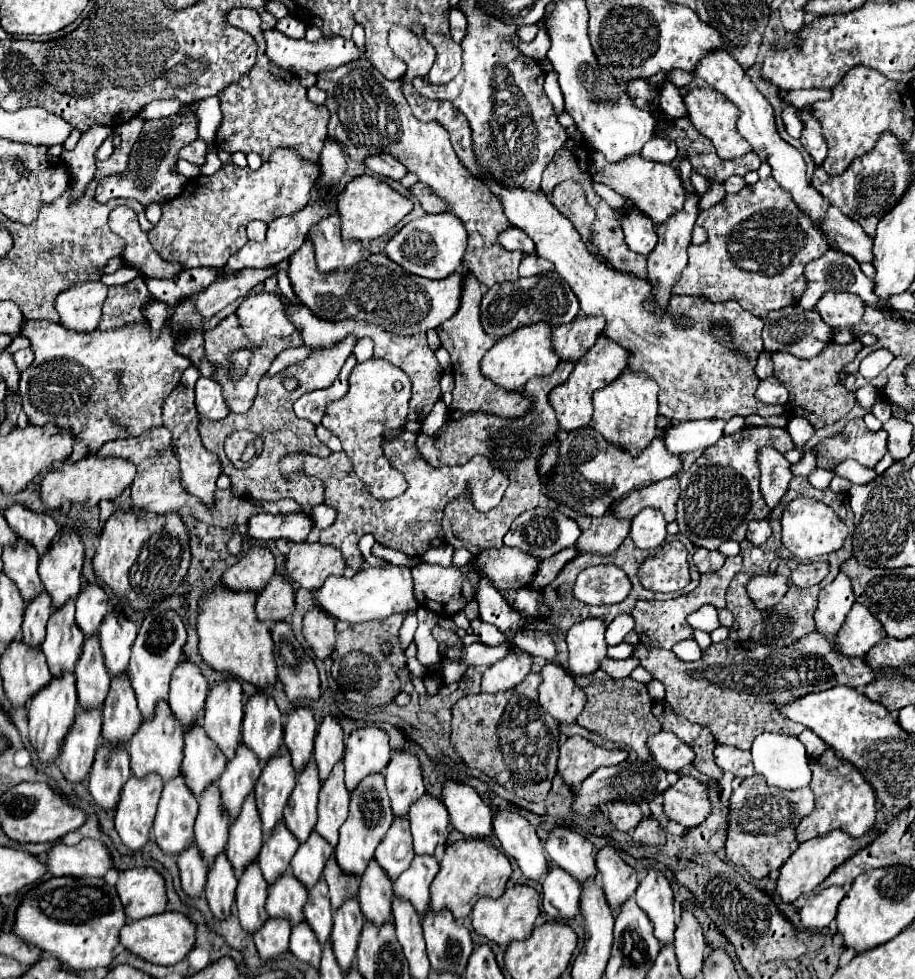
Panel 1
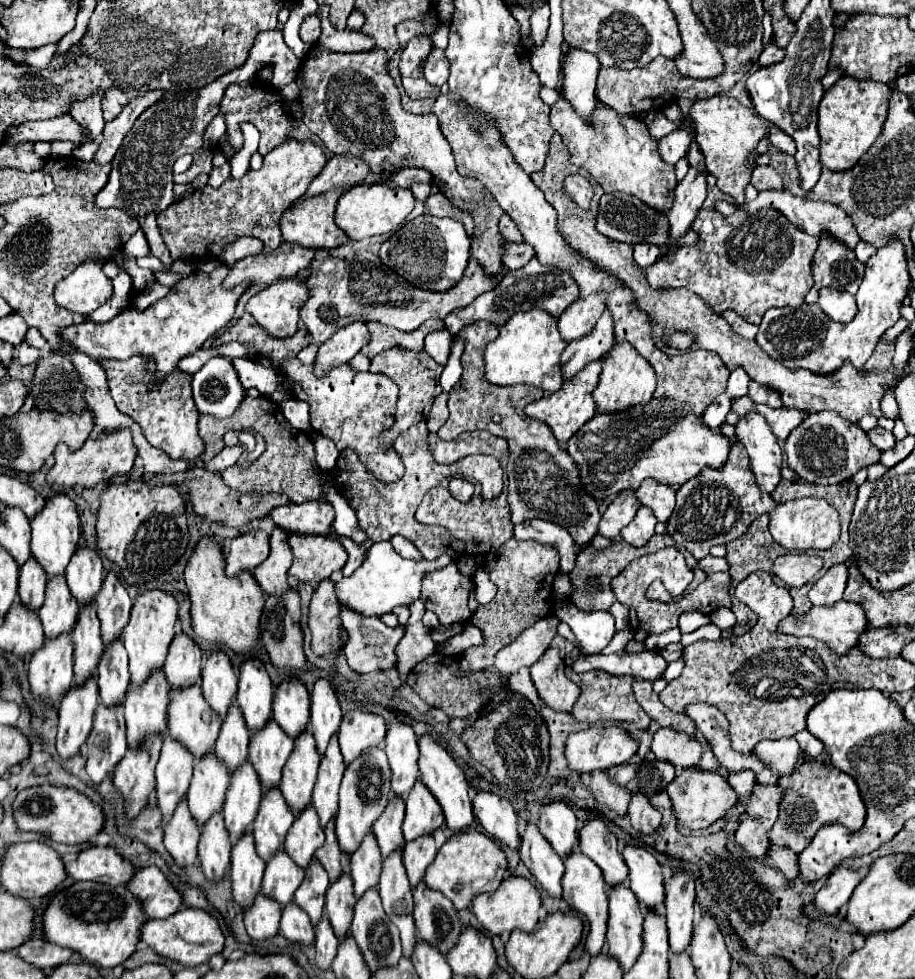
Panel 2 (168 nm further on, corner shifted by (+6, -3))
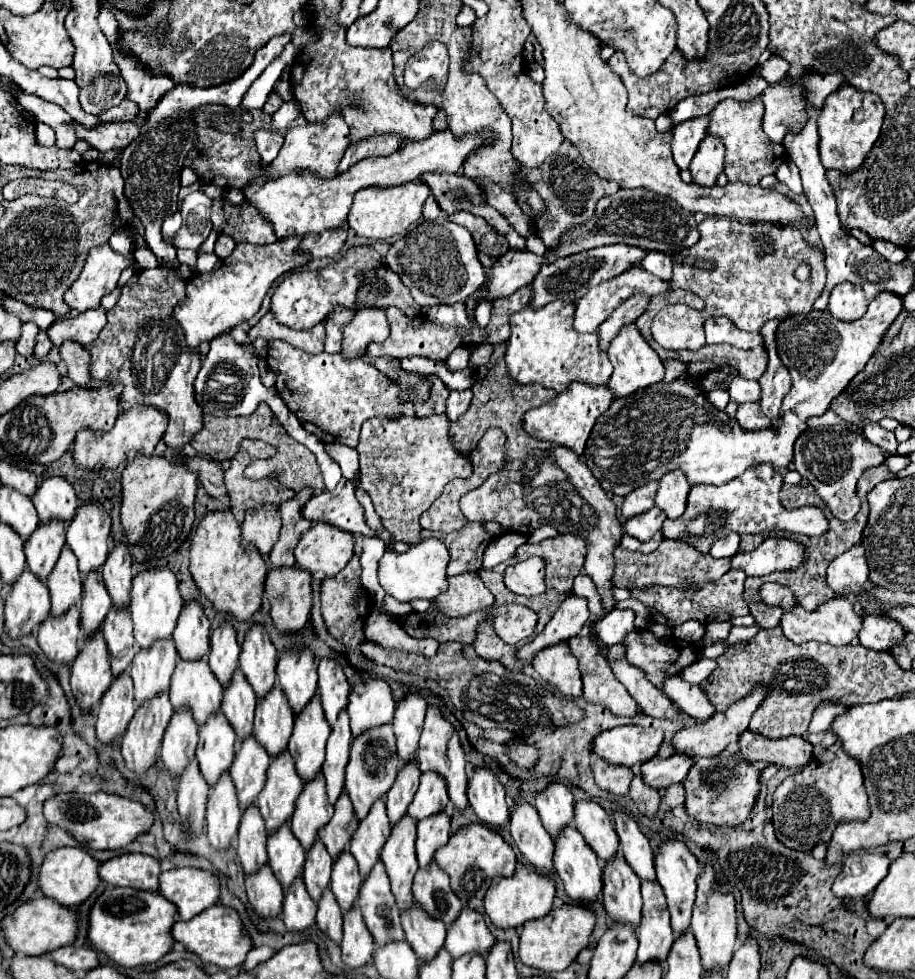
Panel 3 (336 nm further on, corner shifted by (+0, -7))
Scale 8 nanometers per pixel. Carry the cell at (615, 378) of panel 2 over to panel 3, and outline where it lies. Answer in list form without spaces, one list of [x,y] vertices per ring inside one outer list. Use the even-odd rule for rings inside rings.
[[[625,326],[613,340],[611,346],[607,350],[609,360],[613,364],[613,374],[611,380],[607,382],[607,388],[613,392],[615,398],[623,398],[623,396],[631,396],[631,392],[637,392],[641,388],[649,388],[651,384],[657,384],[663,380],[663,362],[661,358],[655,354],[655,350],[643,340],[643,336],[639,334],[637,326]]]

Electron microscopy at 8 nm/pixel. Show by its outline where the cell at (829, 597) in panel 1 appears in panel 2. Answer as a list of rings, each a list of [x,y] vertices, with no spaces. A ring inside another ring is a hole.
[[[849,558],[847,562],[835,564],[819,580],[815,580],[813,588],[809,590],[809,598],[813,606],[829,606],[841,600],[845,584],[847,584],[847,576],[849,576],[849,566],[853,562],[855,560]]]

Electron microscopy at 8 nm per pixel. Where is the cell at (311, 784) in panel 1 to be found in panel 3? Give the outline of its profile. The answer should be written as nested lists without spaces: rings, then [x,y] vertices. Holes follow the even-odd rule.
[[[315,696],[307,708],[297,716],[293,736],[289,740],[289,754],[293,756],[295,770],[303,782],[313,780],[325,760],[325,744],[331,728],[323,716],[319,698]]]

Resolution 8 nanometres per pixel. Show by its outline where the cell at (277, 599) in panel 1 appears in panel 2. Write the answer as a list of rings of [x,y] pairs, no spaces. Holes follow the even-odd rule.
[[[275,526],[273,534],[271,534],[269,558],[263,564],[259,564],[257,568],[253,568],[253,576],[257,578],[259,586],[267,594],[281,594],[289,588],[287,570],[293,562],[293,554],[287,544],[287,538],[289,538],[289,532],[285,528]]]

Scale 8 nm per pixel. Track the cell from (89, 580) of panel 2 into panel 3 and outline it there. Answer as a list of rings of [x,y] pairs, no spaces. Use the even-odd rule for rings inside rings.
[[[83,504],[67,528],[67,546],[79,560],[79,572],[89,574],[101,570],[109,548],[111,518],[97,504]]]

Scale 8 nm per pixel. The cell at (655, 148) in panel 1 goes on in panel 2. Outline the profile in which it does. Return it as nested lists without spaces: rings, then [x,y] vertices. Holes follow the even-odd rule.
[[[673,130],[665,138],[659,140],[659,154],[667,164],[677,164],[681,158],[687,156],[689,146],[695,138],[693,130]]]

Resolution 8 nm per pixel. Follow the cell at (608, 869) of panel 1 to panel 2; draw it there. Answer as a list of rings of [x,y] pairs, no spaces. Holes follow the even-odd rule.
[[[589,818],[579,830],[579,850],[589,856],[601,868],[605,876],[605,884],[623,884],[627,882],[629,870],[621,860],[621,852],[617,850],[617,838],[609,832],[607,822],[603,818]]]

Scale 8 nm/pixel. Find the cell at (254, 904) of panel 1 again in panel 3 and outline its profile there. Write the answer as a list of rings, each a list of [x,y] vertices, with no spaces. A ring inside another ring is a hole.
[[[257,806],[247,808],[237,832],[237,856],[245,874],[255,874],[267,864],[267,832]]]

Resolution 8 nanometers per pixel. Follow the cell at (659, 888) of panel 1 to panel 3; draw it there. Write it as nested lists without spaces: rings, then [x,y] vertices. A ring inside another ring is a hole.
[[[615,814],[615,830],[621,842],[621,852],[627,864],[641,880],[657,882],[655,878],[655,856],[651,852],[649,840],[641,834],[637,822],[627,814]]]

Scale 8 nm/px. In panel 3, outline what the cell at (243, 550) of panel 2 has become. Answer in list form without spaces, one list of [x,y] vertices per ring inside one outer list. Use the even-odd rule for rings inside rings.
[[[263,506],[257,512],[247,512],[245,522],[241,526],[241,544],[245,546],[255,546],[261,556],[267,556],[273,548],[273,544],[279,538],[281,530],[281,518],[279,512],[271,506]]]

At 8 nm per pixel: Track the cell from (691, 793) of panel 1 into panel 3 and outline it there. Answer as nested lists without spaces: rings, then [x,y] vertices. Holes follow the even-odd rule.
[[[723,750],[717,758],[699,758],[691,766],[687,778],[683,780],[685,786],[685,808],[687,814],[703,824],[713,824],[713,826],[739,826],[747,820],[757,792],[759,792],[759,768],[751,766],[749,762],[743,760],[739,752],[727,752]],[[717,770],[717,784],[709,782],[709,774]]]

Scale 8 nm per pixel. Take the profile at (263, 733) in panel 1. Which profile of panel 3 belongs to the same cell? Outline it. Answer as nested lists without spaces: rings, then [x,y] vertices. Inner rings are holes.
[[[253,626],[245,636],[243,650],[239,656],[239,668],[247,682],[255,690],[257,702],[261,702],[275,686],[277,652],[269,642],[267,632],[261,626]]]

